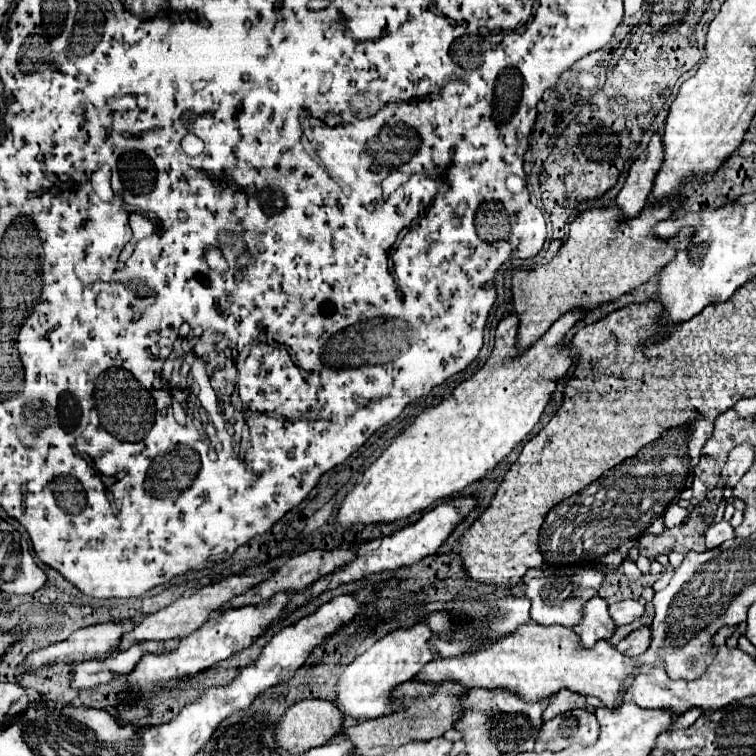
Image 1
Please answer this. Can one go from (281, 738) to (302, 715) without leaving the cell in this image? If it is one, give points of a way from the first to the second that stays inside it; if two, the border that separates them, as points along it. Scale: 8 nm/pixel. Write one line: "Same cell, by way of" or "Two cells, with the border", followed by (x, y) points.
Same cell, by way of (290, 726)

